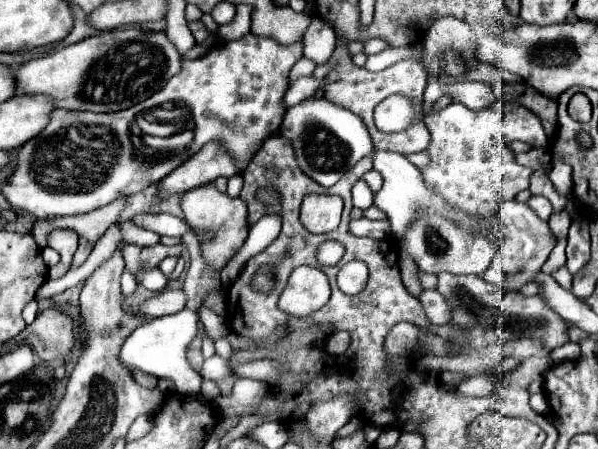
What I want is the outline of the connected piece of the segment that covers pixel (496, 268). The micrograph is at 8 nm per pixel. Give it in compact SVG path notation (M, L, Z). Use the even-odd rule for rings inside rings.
M515 199L502 201L497 215L503 221L503 245L499 247L499 253L491 261L483 279L507 291L517 291L521 285L533 281L533 277L541 271L541 265L547 261L551 249L557 245L557 237L553 235L549 223L541 221L525 203Z

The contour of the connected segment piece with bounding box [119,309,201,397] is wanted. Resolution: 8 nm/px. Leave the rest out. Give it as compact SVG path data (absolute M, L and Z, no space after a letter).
M183 309L175 315L151 319L149 323L137 327L125 339L125 343L119 351L119 361L131 371L139 369L139 371L155 375L159 379L161 377L171 379L175 383L177 391L183 393L183 397L197 395L201 391L201 375L197 371L193 371L185 359L185 349L197 335L197 321L199 321L199 313L191 311L191 309Z

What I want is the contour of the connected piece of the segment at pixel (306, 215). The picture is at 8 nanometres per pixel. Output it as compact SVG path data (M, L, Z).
M309 194L301 203L301 223L311 233L329 233L339 225L343 205L339 196Z

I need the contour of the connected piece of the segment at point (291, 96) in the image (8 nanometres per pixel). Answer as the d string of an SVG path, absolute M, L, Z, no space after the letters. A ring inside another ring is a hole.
M313 76L297 79L297 81L287 89L287 93L285 93L285 97L283 97L283 105L285 105L285 109L297 105L299 101L305 101L307 97L313 97L315 91L323 86L324 81L324 78L313 79Z

